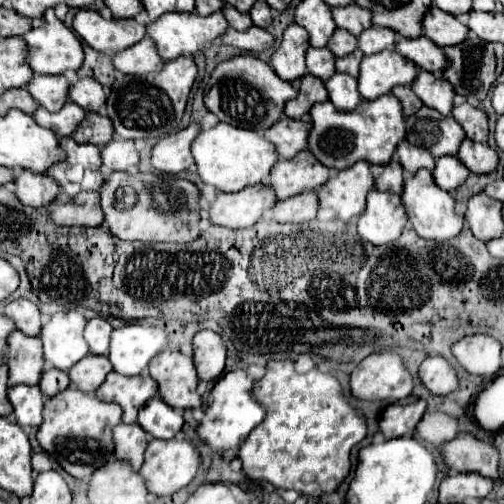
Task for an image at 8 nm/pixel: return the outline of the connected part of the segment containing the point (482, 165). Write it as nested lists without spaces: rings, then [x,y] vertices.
[[[468,138],[462,140],[460,150],[458,150],[458,158],[474,174],[488,174],[488,172],[496,170],[496,166],[498,166],[498,154],[496,154],[496,150],[492,150],[486,144],[472,142]]]

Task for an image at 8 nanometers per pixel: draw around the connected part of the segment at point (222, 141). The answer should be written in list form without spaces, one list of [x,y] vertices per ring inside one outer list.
[[[218,122],[214,128],[200,130],[200,134],[192,142],[192,156],[196,160],[198,176],[202,178],[202,182],[222,192],[238,192],[244,186],[262,182],[278,160],[276,148],[258,132],[234,128],[224,122]]]

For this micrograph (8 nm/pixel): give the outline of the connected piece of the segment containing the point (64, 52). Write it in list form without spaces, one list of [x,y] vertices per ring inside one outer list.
[[[48,8],[44,12],[44,24],[24,34],[28,46],[28,64],[36,74],[62,74],[66,70],[78,70],[84,60],[82,44],[72,30],[68,30]]]

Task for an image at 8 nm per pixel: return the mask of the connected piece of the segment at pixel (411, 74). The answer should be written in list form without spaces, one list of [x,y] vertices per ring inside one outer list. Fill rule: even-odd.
[[[382,50],[364,56],[358,74],[358,92],[366,100],[390,94],[394,86],[410,86],[418,74],[418,66],[402,58],[396,50]]]

